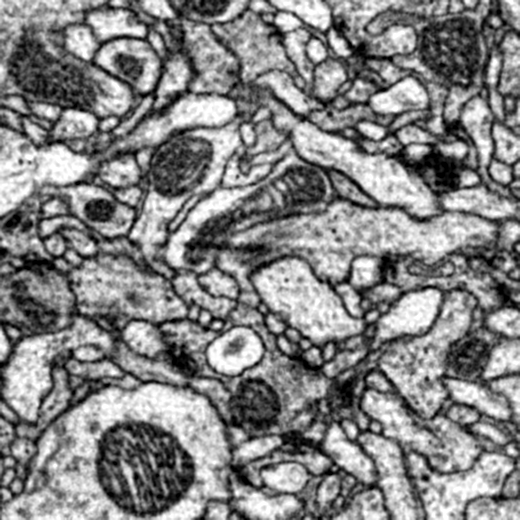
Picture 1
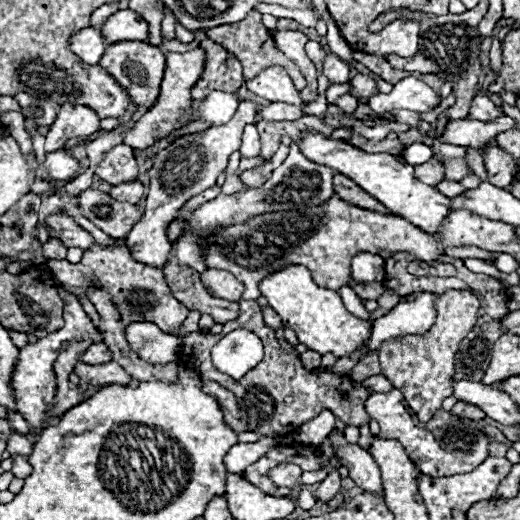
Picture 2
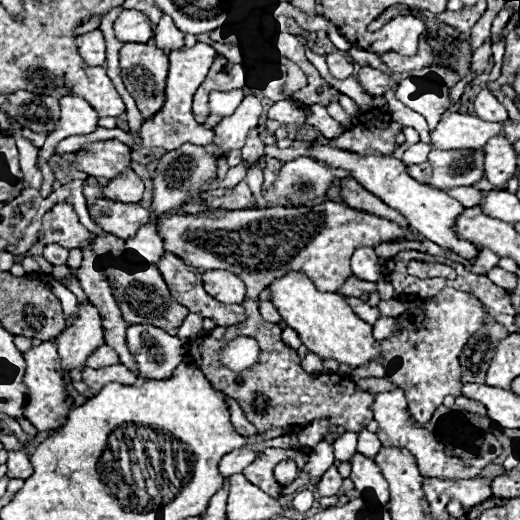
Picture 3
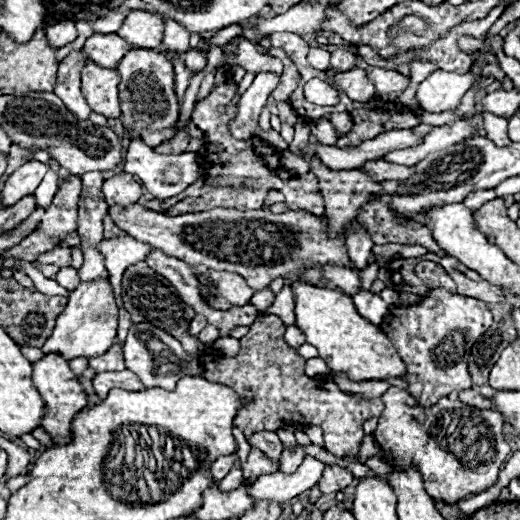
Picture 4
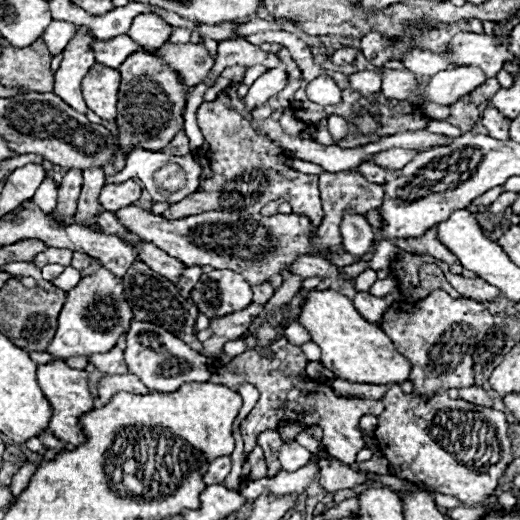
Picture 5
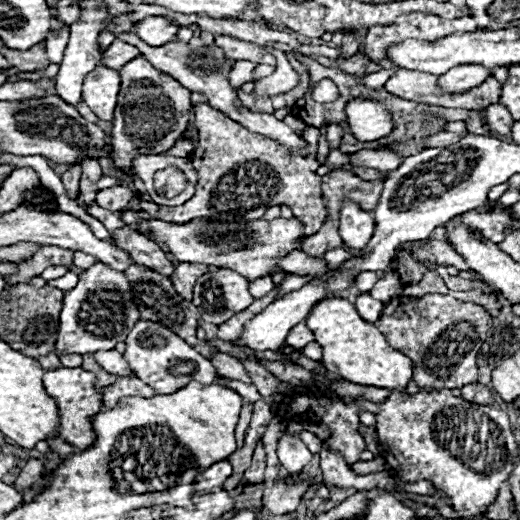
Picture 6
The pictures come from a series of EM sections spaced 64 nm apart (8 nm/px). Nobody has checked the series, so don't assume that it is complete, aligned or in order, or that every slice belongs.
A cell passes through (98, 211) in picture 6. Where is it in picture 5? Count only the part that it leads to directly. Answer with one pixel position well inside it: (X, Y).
(108, 221)

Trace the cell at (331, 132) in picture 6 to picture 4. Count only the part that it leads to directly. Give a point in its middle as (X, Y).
(342, 122)

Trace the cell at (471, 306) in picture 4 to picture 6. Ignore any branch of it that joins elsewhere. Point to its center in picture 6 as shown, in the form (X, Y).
(443, 336)

